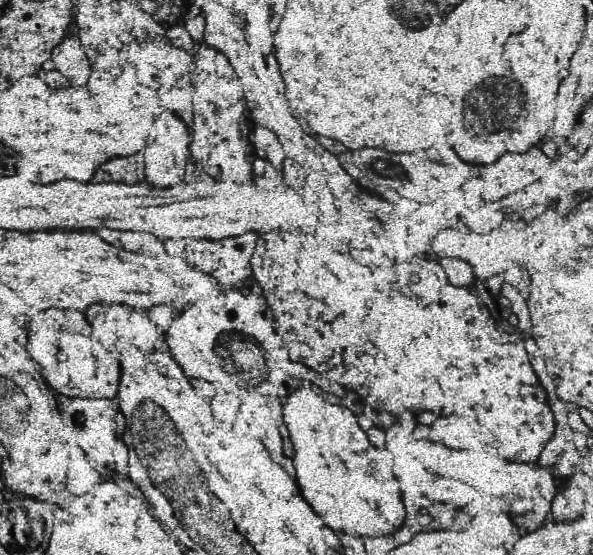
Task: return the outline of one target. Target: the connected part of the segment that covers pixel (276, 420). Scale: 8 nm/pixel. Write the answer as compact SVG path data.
M250 395L240 405L238 417L234 421L234 431L238 435L262 441L270 457L286 471L292 471L292 461L282 453L282 439L278 433L280 425L282 425L282 405L268 395Z

